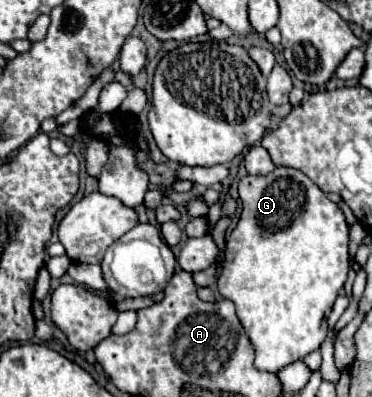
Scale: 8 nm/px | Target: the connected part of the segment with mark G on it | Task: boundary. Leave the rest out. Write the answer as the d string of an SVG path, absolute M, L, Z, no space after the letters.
M276 167L266 177L246 175L238 183L242 215L226 241L226 257L218 291L236 305L236 315L254 347L254 367L278 373L282 367L316 351L328 333L328 315L338 291L348 279L348 225L336 203L326 199L316 183L302 171Z

